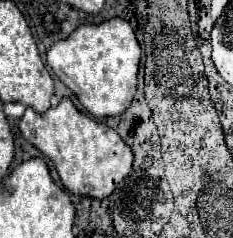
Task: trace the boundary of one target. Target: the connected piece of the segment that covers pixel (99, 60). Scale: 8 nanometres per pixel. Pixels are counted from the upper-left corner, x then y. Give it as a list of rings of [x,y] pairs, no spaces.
[[[110,18],[102,24],[82,24],[68,38],[50,46],[46,58],[54,74],[78,96],[80,104],[96,118],[122,114],[136,92],[140,44],[124,18]]]

